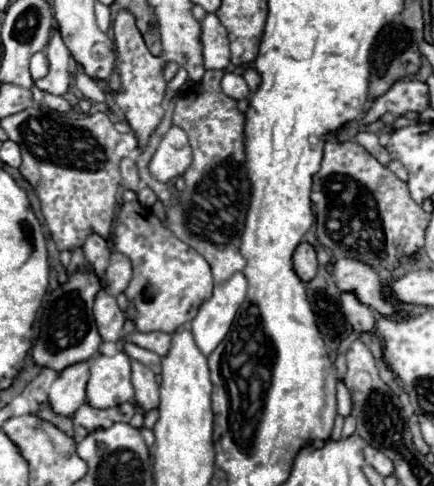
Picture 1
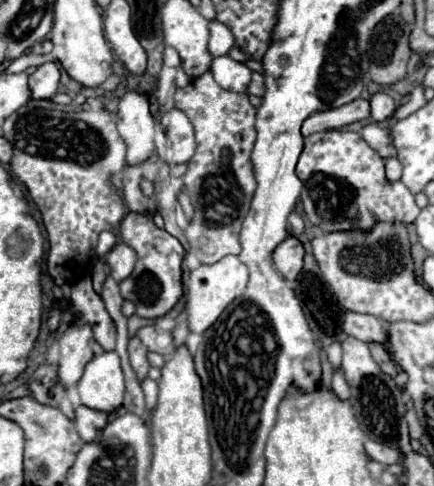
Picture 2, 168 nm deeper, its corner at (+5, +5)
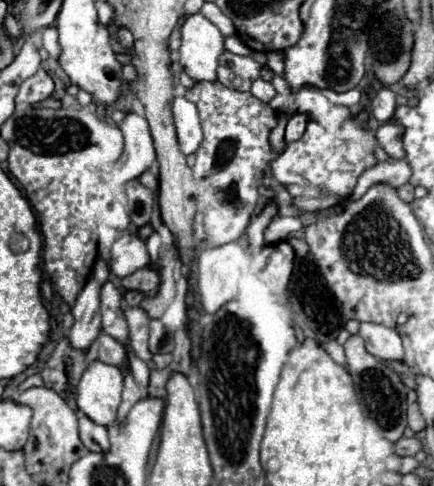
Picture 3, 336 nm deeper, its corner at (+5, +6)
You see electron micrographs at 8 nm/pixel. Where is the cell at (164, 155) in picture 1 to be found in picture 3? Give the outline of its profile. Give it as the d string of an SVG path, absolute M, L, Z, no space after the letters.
M176 96L172 110L174 110L174 126L178 132L180 150L186 156L194 154L202 142L202 128L200 128L200 118L198 118L196 106L192 102L188 102L184 96Z

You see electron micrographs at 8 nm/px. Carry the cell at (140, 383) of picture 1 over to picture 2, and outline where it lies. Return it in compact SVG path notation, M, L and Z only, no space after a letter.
M132 337L130 345L128 345L128 353L130 353L130 365L138 373L138 379L144 379L150 369L148 359L146 359L148 347L144 347L144 343L140 343L138 337Z

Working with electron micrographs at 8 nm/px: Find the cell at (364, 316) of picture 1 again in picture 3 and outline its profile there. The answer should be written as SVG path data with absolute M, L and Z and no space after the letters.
M360 322L358 334L364 338L366 350L372 356L380 360L402 360L404 358L402 338L394 328L388 328L376 322Z

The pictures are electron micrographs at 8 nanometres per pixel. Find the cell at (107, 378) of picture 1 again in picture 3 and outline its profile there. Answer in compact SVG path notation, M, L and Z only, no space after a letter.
M94 360L82 374L76 404L94 422L110 426L116 420L120 394L122 394L122 370L118 366Z

